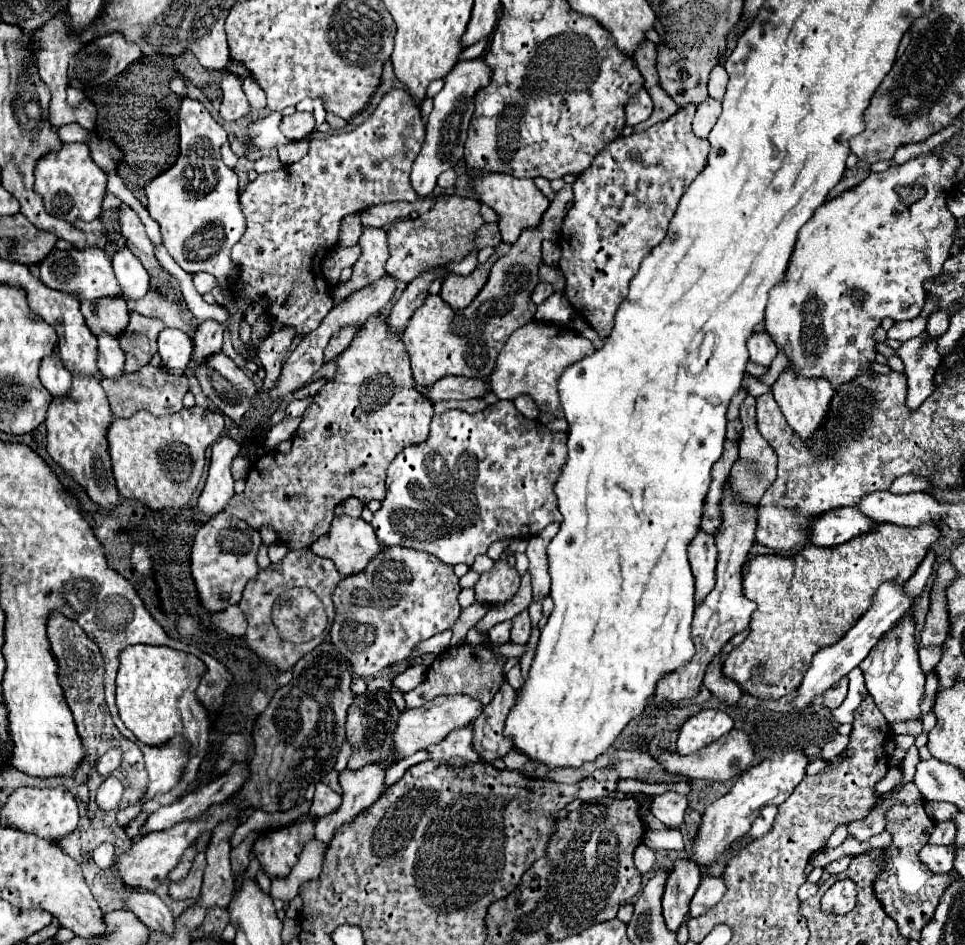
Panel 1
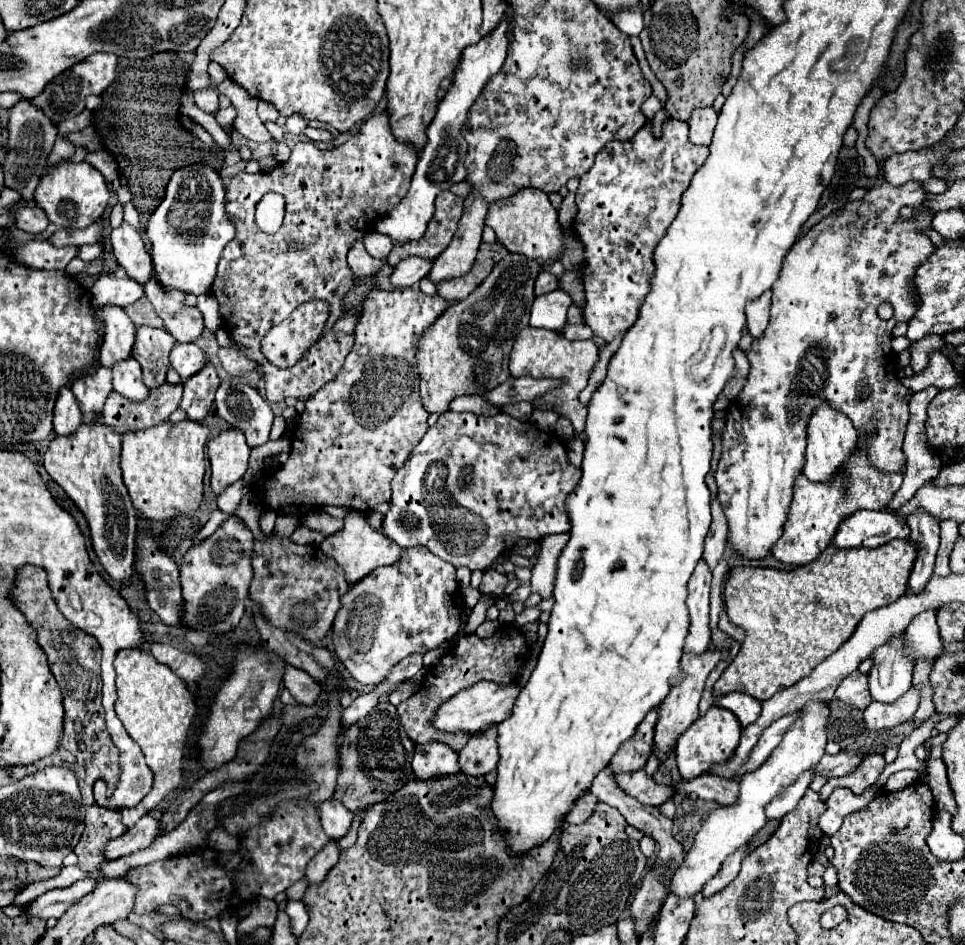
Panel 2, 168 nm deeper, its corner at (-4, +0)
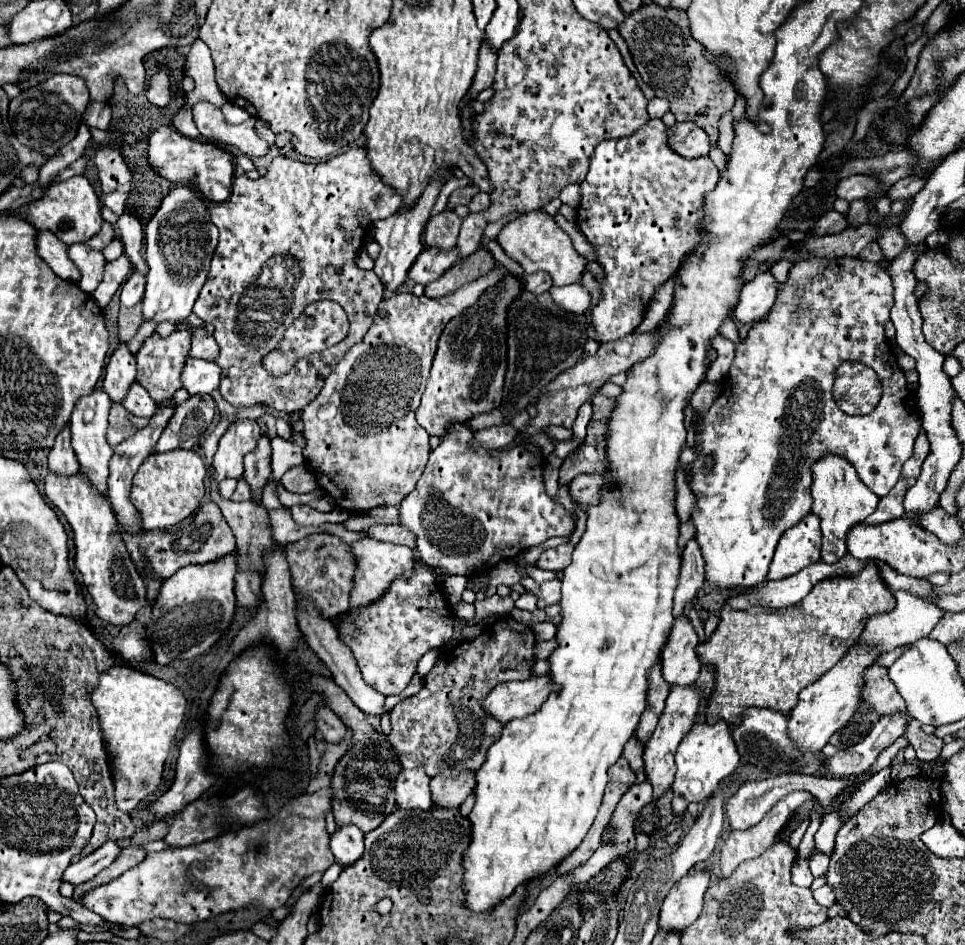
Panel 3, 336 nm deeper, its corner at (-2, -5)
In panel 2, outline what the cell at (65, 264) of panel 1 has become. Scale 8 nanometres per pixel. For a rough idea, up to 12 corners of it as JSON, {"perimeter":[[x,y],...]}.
{"perimeter":[[119,267],[91,287],[95,307],[125,307],[143,297]]}

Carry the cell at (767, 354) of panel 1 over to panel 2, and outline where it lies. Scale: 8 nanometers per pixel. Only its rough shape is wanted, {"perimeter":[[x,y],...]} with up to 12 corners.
{"perimeter":[[771,291],[747,301],[751,337],[761,337],[769,323]]}

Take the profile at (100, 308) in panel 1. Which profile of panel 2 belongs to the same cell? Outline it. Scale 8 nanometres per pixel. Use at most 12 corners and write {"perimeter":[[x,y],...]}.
{"perimeter":[[103,307],[99,363],[131,357],[135,327],[121,307]]}

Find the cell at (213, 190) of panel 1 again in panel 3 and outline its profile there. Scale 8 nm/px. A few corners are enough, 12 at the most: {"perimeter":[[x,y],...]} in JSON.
{"perimeter":[[175,184],[145,228],[145,320],[185,322],[219,242]]}

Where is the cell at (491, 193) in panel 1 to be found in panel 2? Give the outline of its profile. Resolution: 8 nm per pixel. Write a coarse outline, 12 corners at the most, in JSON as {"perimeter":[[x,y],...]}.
{"perimeter":[[539,189],[491,205],[509,253],[541,267],[563,255],[557,211]]}

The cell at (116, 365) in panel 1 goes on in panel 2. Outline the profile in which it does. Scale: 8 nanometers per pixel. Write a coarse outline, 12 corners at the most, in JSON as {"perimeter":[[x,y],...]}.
{"perimeter":[[135,359],[115,365],[113,389],[145,401],[149,389]]}

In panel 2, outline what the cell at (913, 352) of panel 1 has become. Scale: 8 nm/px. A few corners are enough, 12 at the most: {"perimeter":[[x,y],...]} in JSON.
{"perimeter":[[937,387],[909,401],[911,419],[903,451],[907,457],[901,489],[889,509],[903,507],[941,471],[925,435],[927,405]]}

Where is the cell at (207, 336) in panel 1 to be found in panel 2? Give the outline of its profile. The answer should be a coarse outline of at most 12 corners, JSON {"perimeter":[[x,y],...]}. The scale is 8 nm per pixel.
{"perimeter":[[211,363],[185,381],[179,409],[193,423],[209,415],[219,387]]}

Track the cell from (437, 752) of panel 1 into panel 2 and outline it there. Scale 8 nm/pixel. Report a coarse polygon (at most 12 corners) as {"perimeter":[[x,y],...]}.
{"perimeter":[[439,743],[415,747],[419,781],[459,771],[457,753]]}

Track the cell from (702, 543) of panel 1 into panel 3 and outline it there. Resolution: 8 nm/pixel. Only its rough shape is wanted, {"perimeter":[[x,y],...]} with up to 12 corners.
{"perimeter":[[683,612],[663,648],[663,678],[691,686],[699,636]]}

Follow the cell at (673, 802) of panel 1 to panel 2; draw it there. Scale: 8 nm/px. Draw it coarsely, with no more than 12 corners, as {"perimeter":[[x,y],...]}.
{"perimeter":[[643,769],[615,773],[627,795],[645,805],[661,807],[673,797]]}

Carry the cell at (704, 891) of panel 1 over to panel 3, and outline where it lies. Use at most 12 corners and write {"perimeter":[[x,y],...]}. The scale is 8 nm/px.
{"perimeter":[[809,792],[787,794],[753,830],[731,832],[721,878],[761,856]]}

